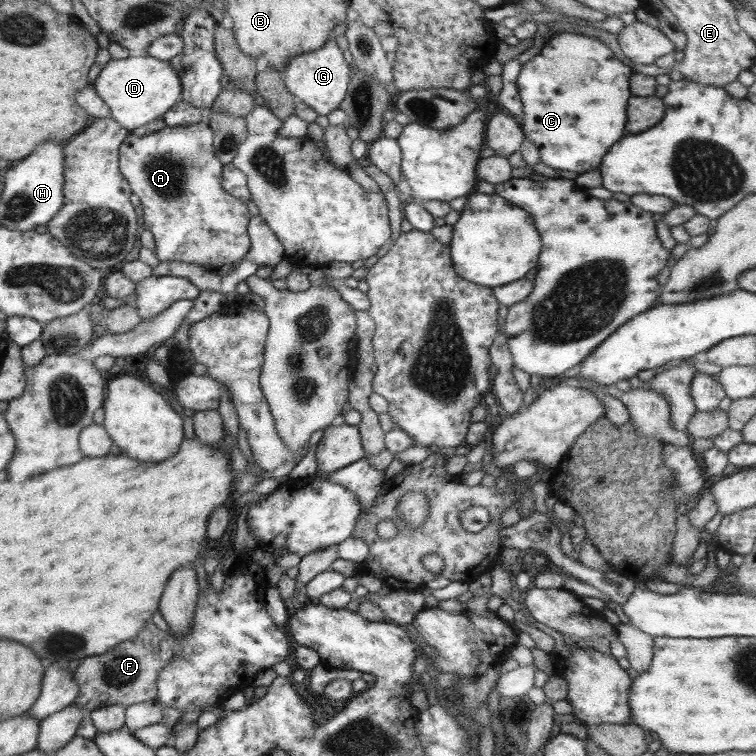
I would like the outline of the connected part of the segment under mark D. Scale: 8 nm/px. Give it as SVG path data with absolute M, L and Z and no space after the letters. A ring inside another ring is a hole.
M131 54L124 59L111 59L94 82L96 94L109 106L111 117L126 130L144 126L165 112L181 98L180 77L167 61L146 54Z

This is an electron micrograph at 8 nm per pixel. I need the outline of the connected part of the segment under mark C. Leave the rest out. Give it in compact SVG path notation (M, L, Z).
M562 32L560 36L562 38L550 38L541 53L521 64L521 71L517 76L517 91L524 115L519 117L519 121L525 138L538 147L540 160L544 164L555 170L584 174L598 168L610 146L626 135L627 106L633 95L629 82L634 72L598 39L568 36L566 32Z

